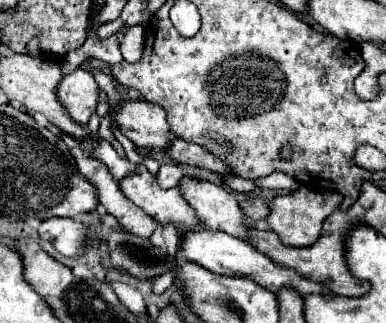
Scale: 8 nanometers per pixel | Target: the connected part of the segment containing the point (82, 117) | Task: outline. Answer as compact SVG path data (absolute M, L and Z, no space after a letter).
M77 67L59 83L59 99L67 113L81 125L89 121L99 103L99 85L89 69Z

